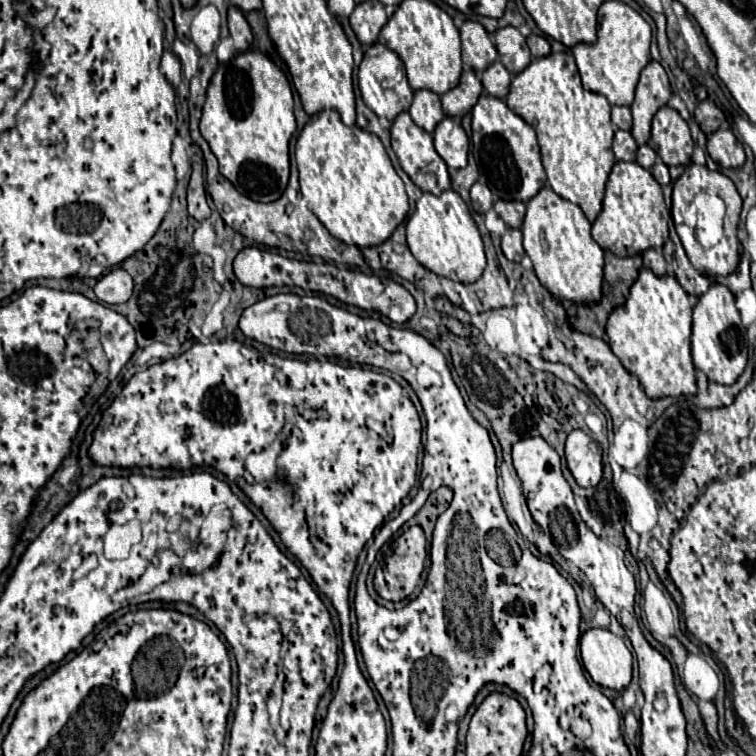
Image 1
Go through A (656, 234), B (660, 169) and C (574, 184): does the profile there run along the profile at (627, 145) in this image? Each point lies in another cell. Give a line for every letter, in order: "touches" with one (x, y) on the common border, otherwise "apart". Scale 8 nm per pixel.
A: touches (625, 160)
B: apart
C: touches (612, 143)

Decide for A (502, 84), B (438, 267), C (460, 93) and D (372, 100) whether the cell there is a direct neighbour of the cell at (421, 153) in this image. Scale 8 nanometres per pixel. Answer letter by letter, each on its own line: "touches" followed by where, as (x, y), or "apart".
A: apart
B: touches (432, 193)
C: apart
D: touches (398, 114)

